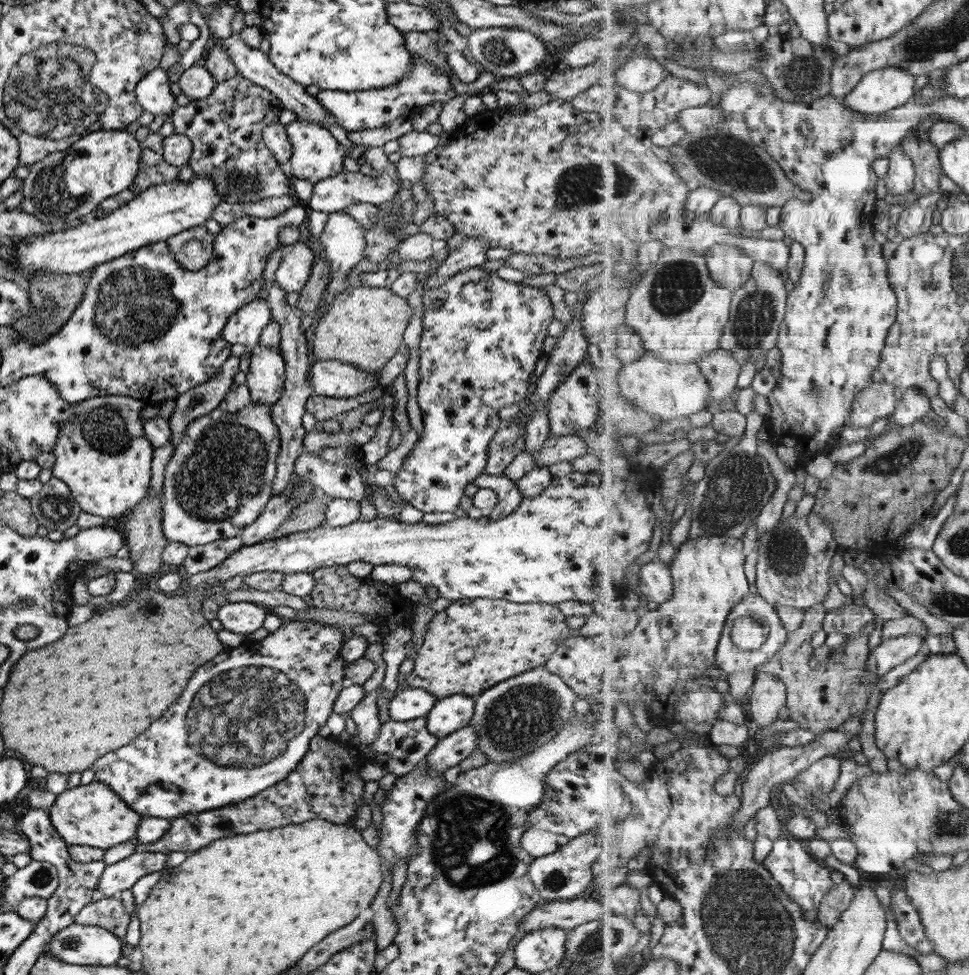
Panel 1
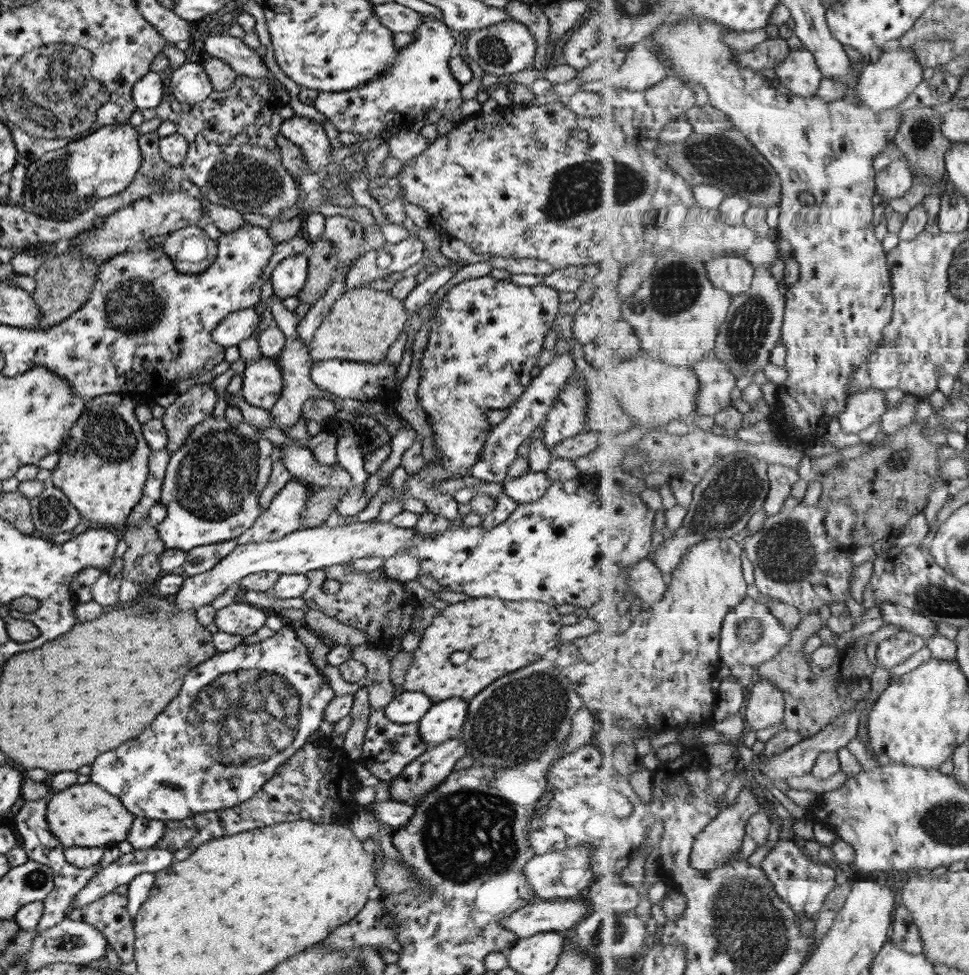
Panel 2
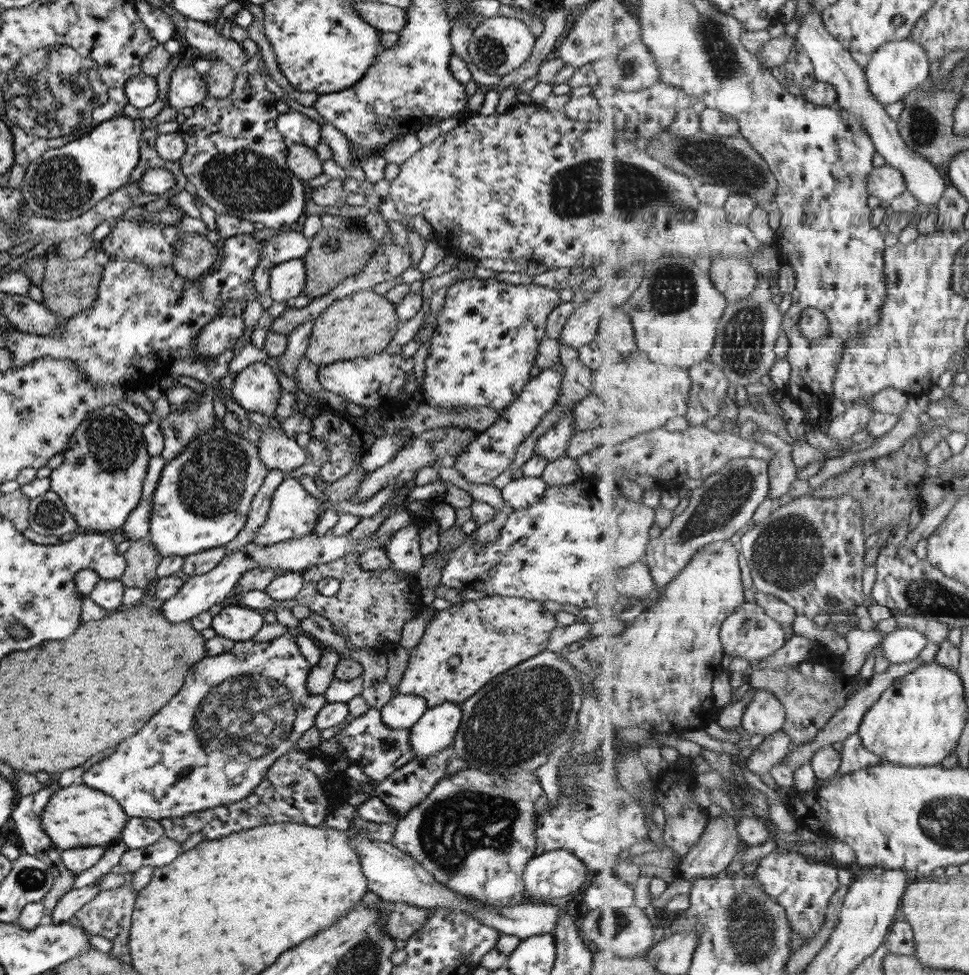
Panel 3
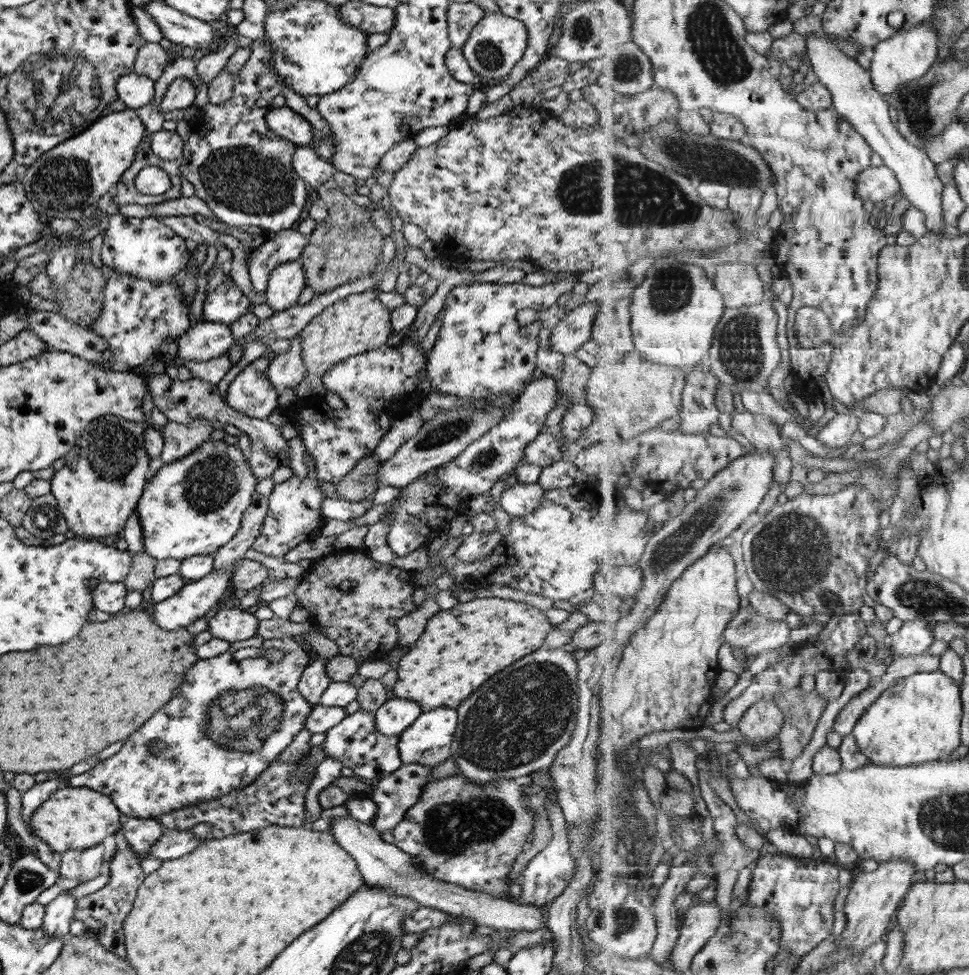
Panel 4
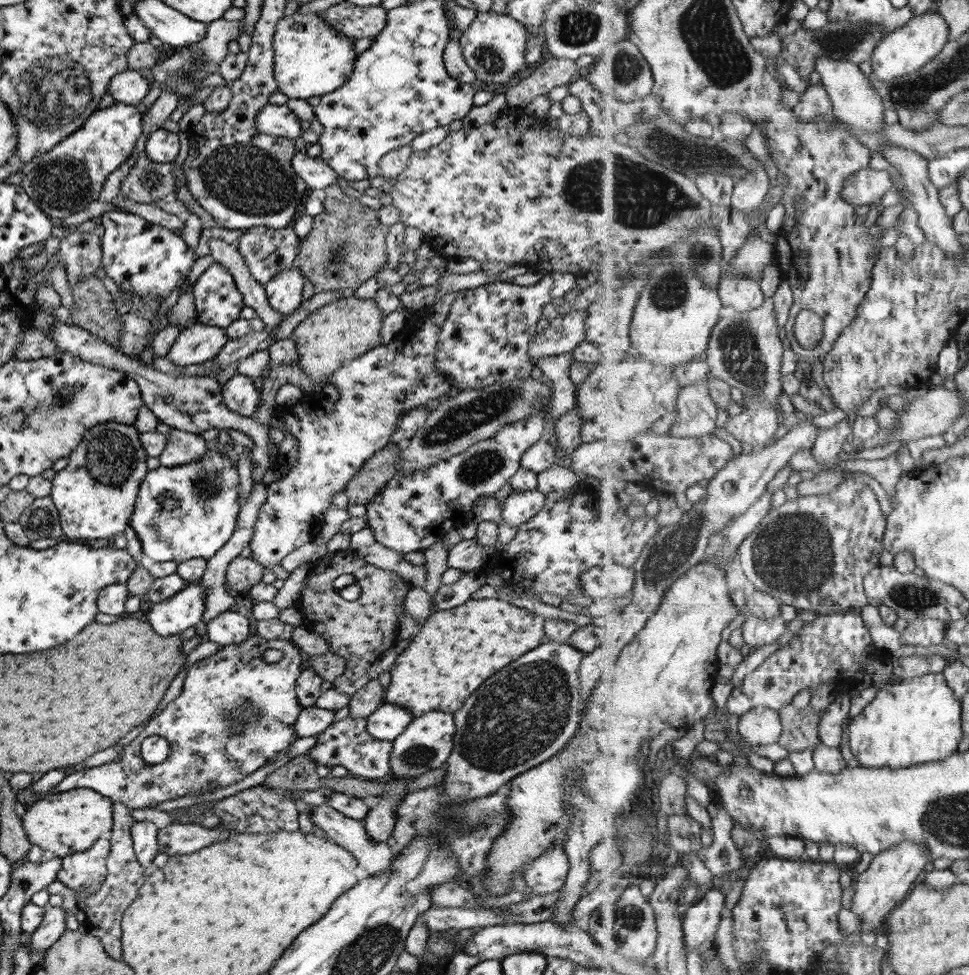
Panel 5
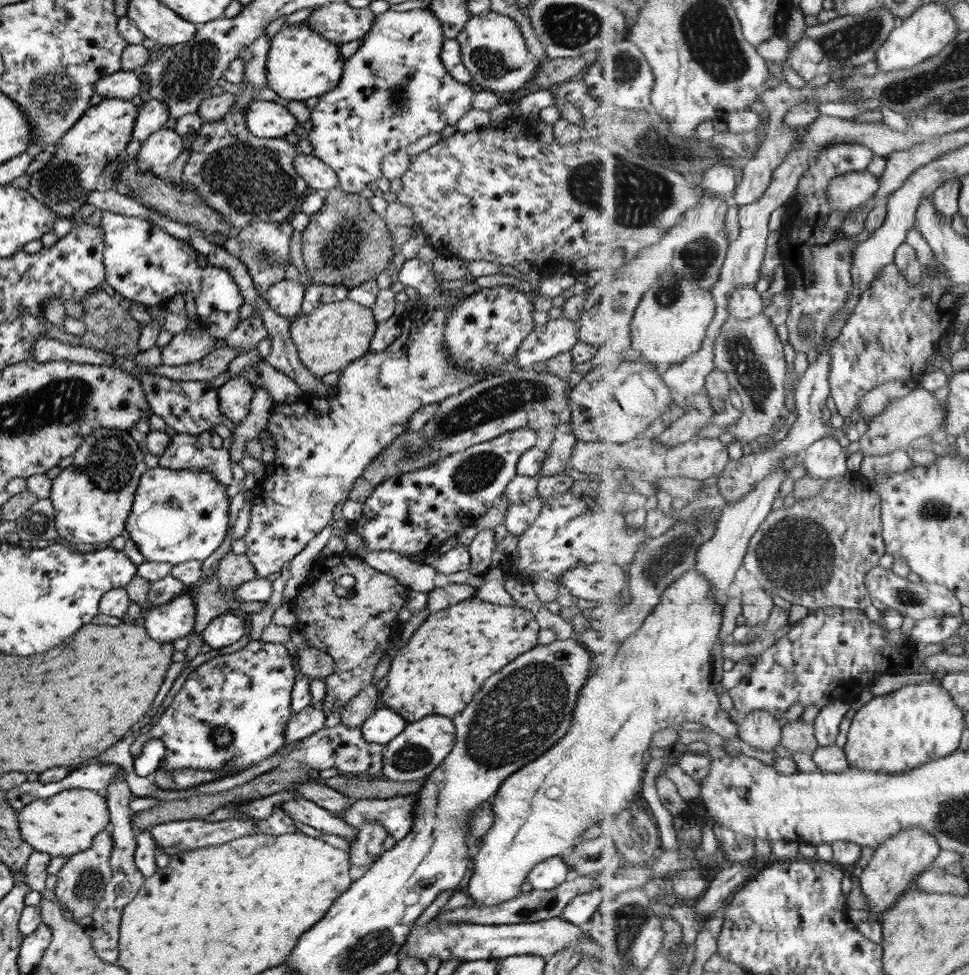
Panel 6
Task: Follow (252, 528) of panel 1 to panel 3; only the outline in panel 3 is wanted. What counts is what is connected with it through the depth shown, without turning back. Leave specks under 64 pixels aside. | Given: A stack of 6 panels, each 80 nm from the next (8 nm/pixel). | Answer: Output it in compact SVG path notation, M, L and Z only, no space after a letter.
M285 478L273 491L270 507L263 524L254 532L252 544L257 547L269 547L277 542L299 539L313 530L318 519L318 500L309 495L297 479Z

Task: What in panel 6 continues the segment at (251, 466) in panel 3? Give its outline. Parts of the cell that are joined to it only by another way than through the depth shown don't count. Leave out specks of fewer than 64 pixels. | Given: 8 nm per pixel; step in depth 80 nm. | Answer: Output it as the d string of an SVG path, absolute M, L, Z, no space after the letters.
M159 466L155 468L148 468L145 472L139 477L135 494L132 500L132 505L127 515L127 518L124 522L124 536L126 539L131 539L133 545L141 554L141 557L146 562L153 563L167 563L173 565L182 564L183 562L188 562L189 560L205 560L208 556L210 556L221 544L224 537L226 536L225 530L227 530L227 507L228 501L227 497L225 497L224 490L227 486L224 484L219 484L214 477L212 472L208 472L208 470L193 470L191 468L187 470L169 470L167 468L161 468Z

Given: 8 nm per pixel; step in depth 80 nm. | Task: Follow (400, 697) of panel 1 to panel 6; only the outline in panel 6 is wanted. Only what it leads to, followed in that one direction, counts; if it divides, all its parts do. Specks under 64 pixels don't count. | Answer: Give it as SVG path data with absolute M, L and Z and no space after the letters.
M379 706L366 718L360 731L365 742L386 745L406 724L398 713L385 706Z

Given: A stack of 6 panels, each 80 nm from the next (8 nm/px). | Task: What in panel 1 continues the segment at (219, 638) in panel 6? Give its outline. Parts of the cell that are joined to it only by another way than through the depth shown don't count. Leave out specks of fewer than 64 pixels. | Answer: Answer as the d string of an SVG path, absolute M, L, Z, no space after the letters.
M229 602L220 605L216 619L223 630L247 635L262 627L269 611L251 602Z

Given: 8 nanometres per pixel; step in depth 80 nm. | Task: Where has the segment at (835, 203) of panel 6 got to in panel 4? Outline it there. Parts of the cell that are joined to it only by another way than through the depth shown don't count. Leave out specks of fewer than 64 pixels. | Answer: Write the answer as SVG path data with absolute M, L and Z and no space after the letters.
M887 165L869 167L863 171L857 182L857 192L861 200L884 202L902 190L898 176Z

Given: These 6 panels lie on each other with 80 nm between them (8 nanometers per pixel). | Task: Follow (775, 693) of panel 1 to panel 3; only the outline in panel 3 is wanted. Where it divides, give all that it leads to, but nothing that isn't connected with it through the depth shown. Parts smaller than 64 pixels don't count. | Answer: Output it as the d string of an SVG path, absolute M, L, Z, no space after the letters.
M757 689L754 692L754 699L748 704L741 722L749 735L760 734L766 738L784 727L788 706L775 696L775 691Z

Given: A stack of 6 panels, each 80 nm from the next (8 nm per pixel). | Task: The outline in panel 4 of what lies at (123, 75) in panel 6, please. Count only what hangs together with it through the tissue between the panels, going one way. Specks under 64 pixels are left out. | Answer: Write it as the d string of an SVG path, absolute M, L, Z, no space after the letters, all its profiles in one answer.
M131 72L131 74L117 79L115 91L117 91L119 101L125 104L125 107L141 113L146 110L154 97L154 81Z

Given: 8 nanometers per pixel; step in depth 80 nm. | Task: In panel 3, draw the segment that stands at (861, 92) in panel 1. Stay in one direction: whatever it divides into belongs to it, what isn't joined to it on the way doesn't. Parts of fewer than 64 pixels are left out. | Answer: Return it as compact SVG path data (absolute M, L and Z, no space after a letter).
M911 36L903 40L887 42L886 45L879 47L869 59L865 69L869 90L877 98L877 102L885 106L901 102L905 96L909 95L909 92L919 88L929 78L931 61L927 56L926 48Z

